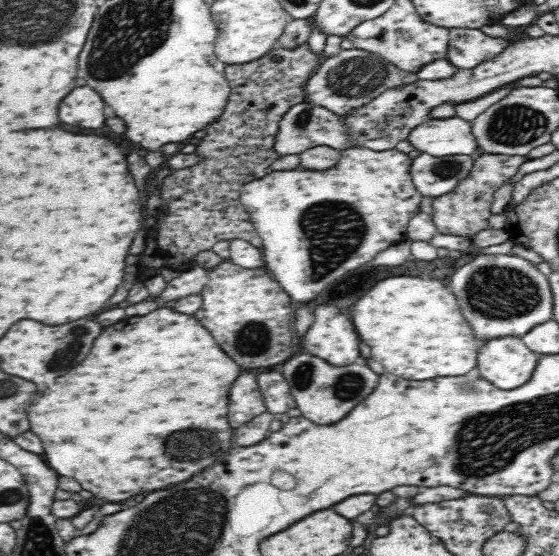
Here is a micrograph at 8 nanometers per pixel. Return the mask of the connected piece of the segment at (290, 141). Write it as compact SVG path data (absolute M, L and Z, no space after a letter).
M303 101L289 108L289 111L279 121L278 133L273 150L277 152L277 157L288 155L299 155L311 147L327 145L335 149L344 150L349 148L350 137L345 132L343 122L339 120L339 115L325 109L324 107Z

